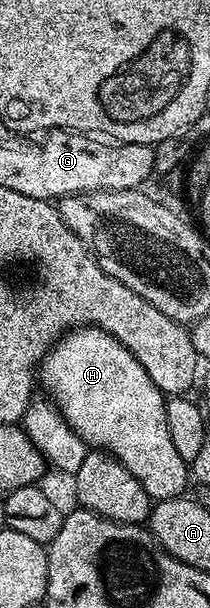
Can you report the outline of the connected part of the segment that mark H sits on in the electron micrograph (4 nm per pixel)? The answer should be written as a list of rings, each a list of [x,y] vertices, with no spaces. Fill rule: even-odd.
[[[84,327],[76,328],[66,333],[43,358],[40,365],[40,384],[46,387],[46,392],[52,404],[62,416],[70,424],[72,430],[83,439],[86,445],[91,449],[109,452],[110,455],[120,461],[124,466],[128,466],[128,470],[132,470],[132,474],[144,486],[144,490],[148,493],[151,501],[157,502],[167,500],[168,498],[176,498],[183,495],[187,491],[186,480],[188,481],[188,462],[184,458],[180,458],[176,446],[172,446],[172,438],[168,435],[168,418],[166,417],[166,401],[167,397],[156,386],[156,382],[152,382],[152,378],[148,378],[148,370],[144,370],[144,366],[140,366],[140,362],[131,354],[124,345],[118,341],[112,334],[108,334],[99,328]]]

